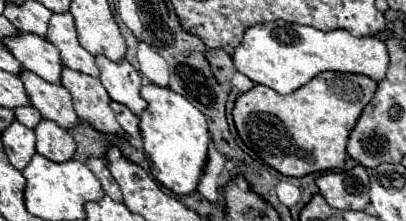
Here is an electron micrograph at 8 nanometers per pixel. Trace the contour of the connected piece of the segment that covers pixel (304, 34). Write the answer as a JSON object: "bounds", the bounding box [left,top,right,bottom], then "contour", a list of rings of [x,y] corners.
{"bounds":[233,19,389,95],"contour":[[[279,19],[249,27],[243,35],[243,41],[235,47],[233,63],[235,69],[247,75],[253,83],[261,83],[281,95],[287,95],[323,71],[359,73],[381,81],[387,71],[389,55],[385,45],[375,37],[355,37],[345,29],[319,31],[309,25],[285,23]]]}

